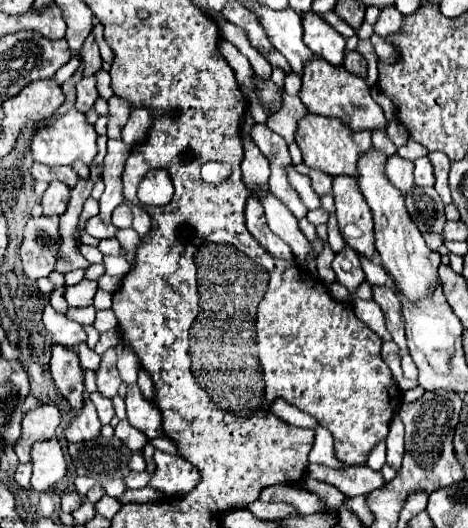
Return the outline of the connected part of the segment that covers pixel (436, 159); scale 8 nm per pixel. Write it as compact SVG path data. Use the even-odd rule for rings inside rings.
M429 153L427 159L433 165L433 173L435 173L435 189L441 195L443 203L449 205L451 203L451 193L449 193L448 175L449 165L451 161L447 159L445 153Z

